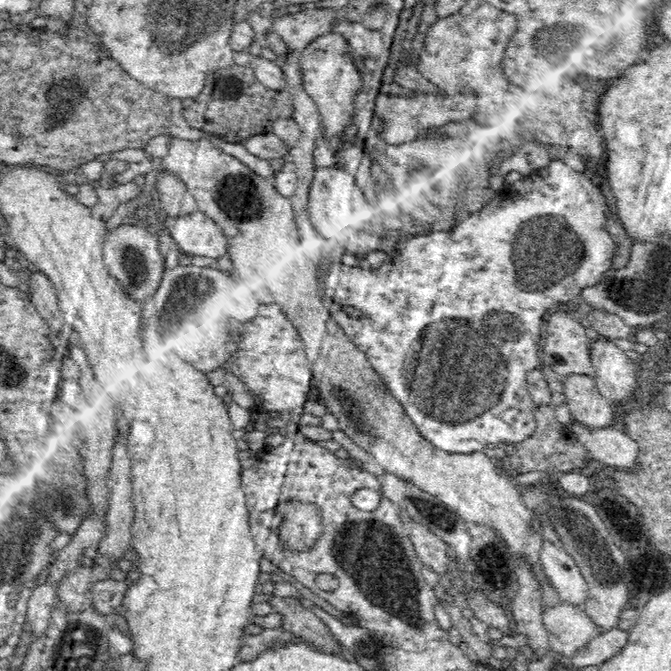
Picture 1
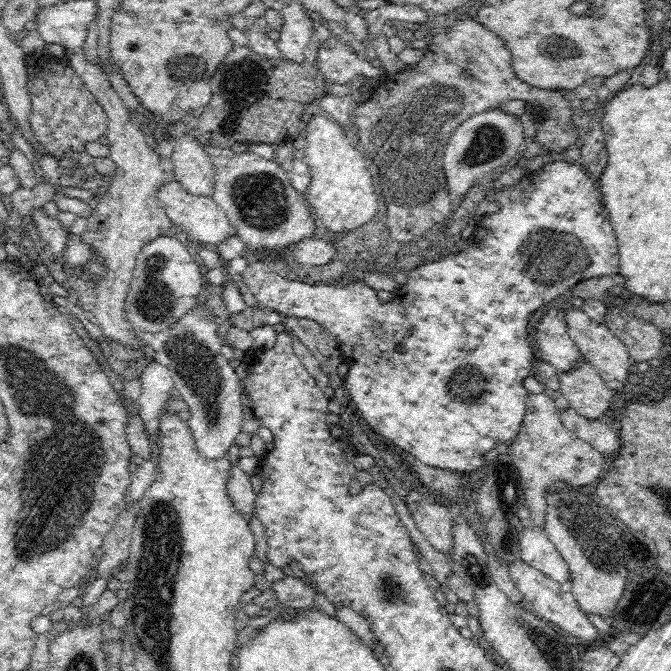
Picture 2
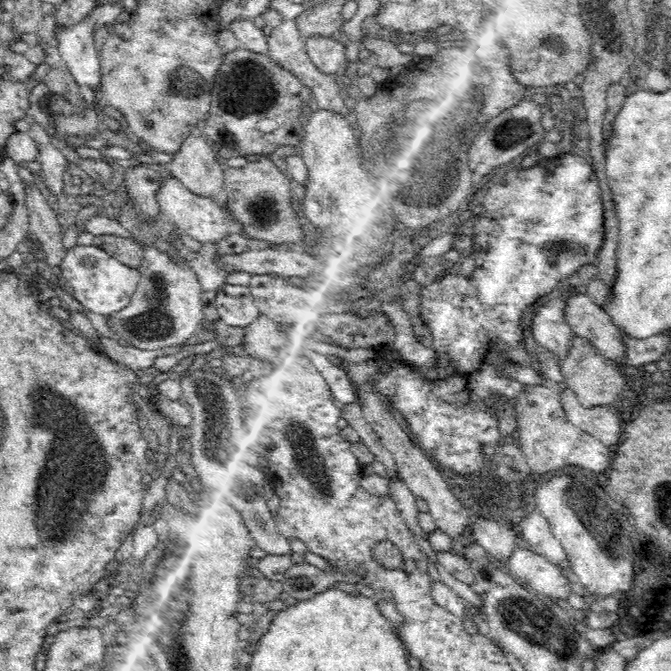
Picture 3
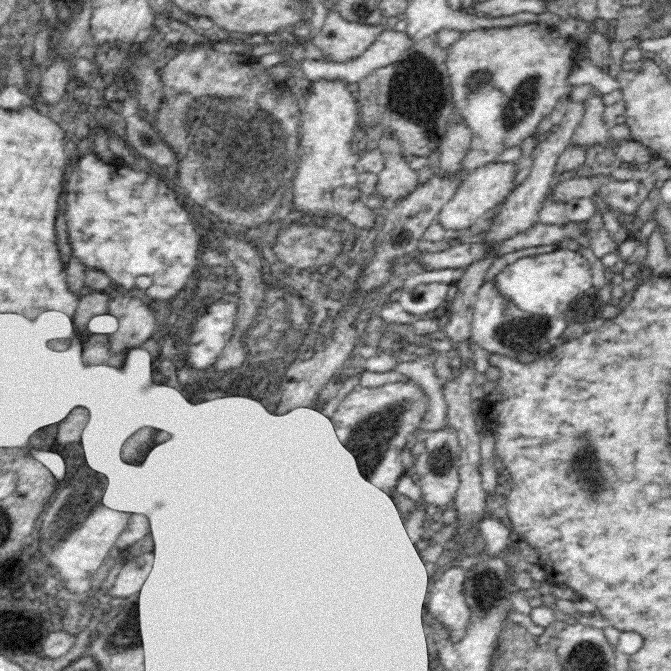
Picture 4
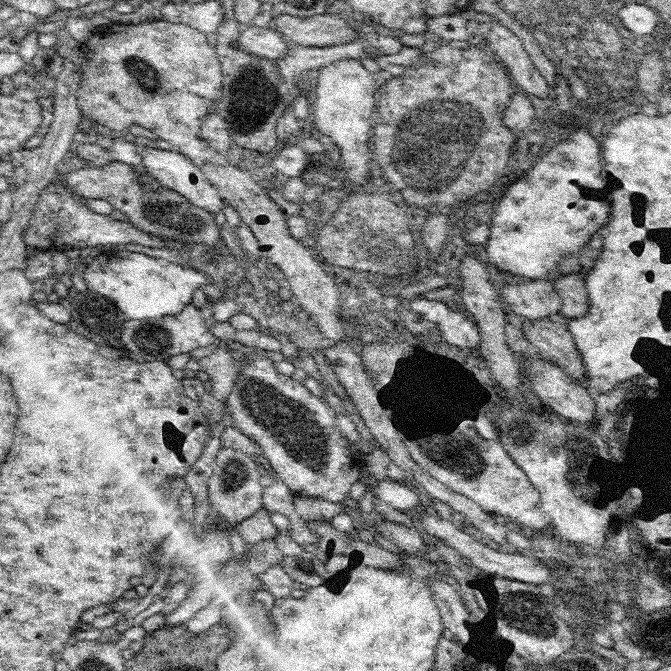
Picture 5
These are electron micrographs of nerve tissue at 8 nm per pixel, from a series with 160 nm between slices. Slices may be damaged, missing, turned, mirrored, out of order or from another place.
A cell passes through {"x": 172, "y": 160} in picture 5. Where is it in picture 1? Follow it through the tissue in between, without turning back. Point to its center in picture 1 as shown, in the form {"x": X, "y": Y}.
{"x": 196, "y": 235}

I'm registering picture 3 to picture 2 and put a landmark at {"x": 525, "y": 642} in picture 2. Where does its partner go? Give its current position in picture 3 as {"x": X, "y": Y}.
{"x": 529, "y": 636}

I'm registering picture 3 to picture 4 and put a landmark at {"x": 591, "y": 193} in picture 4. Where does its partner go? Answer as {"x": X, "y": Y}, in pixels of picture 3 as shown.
{"x": 75, "y": 199}

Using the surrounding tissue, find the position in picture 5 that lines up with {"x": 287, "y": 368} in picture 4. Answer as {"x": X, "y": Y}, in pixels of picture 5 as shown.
{"x": 378, "y": 361}

